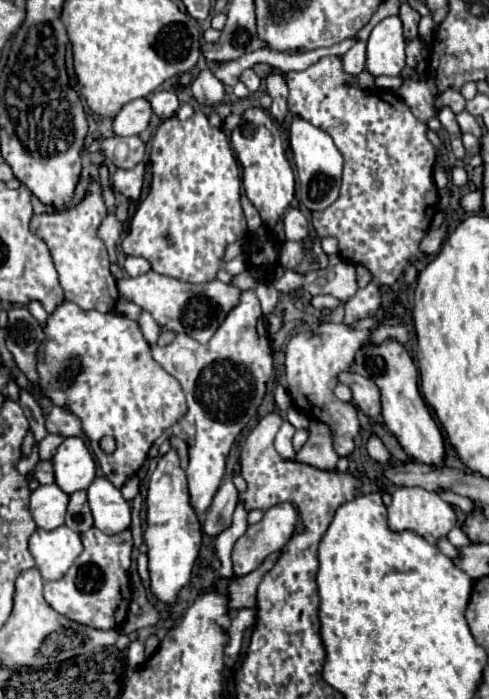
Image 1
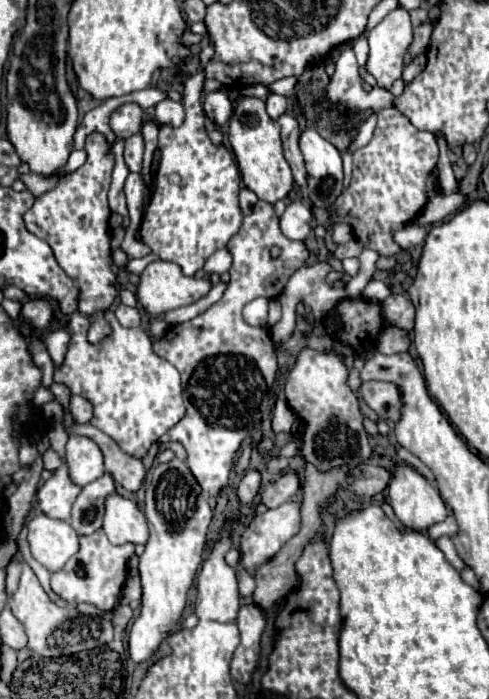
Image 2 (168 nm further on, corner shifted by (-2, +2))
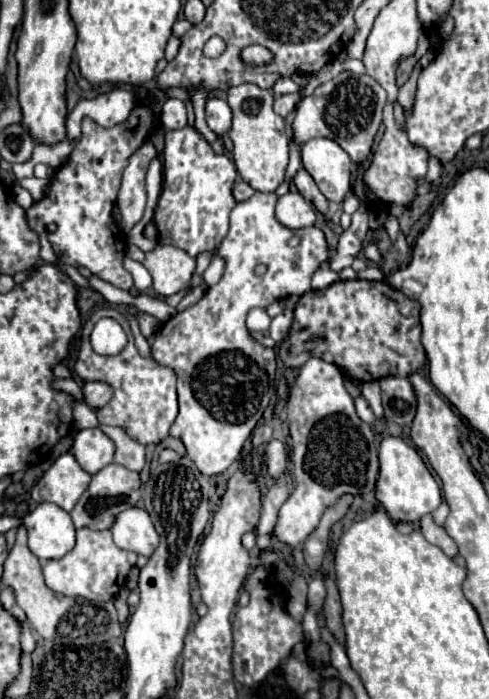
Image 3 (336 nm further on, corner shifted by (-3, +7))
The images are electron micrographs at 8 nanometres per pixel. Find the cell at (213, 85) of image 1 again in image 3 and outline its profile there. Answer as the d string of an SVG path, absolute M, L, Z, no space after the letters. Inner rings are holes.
M211 97L207 101L207 125L219 137L229 131L229 127L231 127L231 107L225 99Z

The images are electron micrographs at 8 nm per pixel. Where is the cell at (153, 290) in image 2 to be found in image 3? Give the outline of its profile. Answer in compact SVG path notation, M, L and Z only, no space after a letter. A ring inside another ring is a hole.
M129 245L125 255L145 265L153 277L153 291L161 299L171 297L179 291L187 291L191 287L195 259L177 247L157 245L151 253L143 253L139 247Z

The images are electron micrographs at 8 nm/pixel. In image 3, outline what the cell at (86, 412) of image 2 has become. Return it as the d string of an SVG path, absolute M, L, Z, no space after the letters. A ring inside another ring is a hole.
M87 381L83 385L83 399L93 409L101 409L103 405L107 405L111 399L111 393L113 393L111 387L101 381Z

